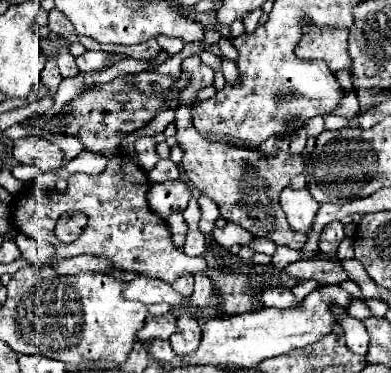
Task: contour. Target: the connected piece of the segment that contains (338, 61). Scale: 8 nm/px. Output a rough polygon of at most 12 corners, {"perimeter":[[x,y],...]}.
{"perimeter":[[347,30],[307,34],[295,48],[301,60],[323,60],[333,72],[351,68]]}

